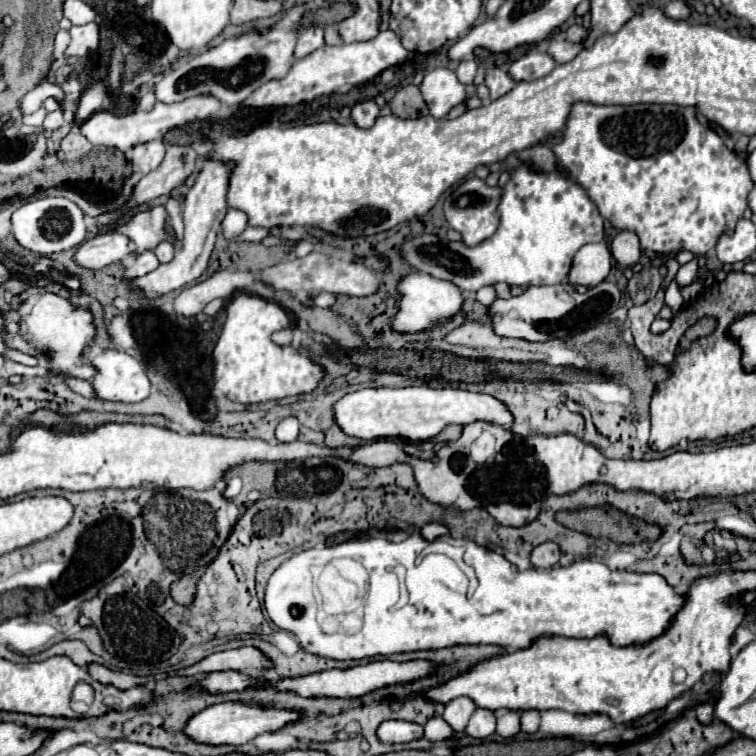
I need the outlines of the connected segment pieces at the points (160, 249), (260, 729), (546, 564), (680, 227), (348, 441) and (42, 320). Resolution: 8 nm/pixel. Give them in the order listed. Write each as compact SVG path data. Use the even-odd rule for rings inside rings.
M171 240L161 242L161 244L155 248L155 256L157 256L159 262L171 262L171 260L173 260L173 254L175 254L175 250L173 250L173 242L171 242Z
M223 702L205 708L197 716L193 716L185 728L185 734L191 736L195 742L201 744L245 744L251 738L275 732L289 722L299 720L301 716L291 710L275 710L275 708L261 708L257 704L241 704L241 702Z
M555 542L539 544L531 552L531 566L533 568L551 568L559 562L559 556L561 556L561 552L559 552L559 546Z
M577 102L567 118L565 130L563 130L563 140L559 144L553 146L553 152L559 160L561 170L565 170L575 182L579 182L589 198L595 202L595 206L599 208L601 216L607 218L617 230L631 230L639 236L641 240L641 248L643 250L651 250L651 252L681 252L687 250L695 256L707 254L711 248L717 246L719 236L723 236L727 230L735 228L735 222L743 216L743 212L747 210L747 196L753 190L755 182L751 182L749 170L745 160L729 150L723 144L723 140L711 130L701 126L701 122L697 120L697 112L695 108L683 108L683 106L661 106L661 104L635 104L635 106L599 106L599 104L589 104L589 102Z
M333 424L333 426L325 432L325 444L327 444L329 448L341 448L341 446L355 448L355 446L361 446L363 442L361 442L359 438L351 438L351 436L343 434L343 430Z
M45 292L39 298L39 302L33 306L33 312L23 318L21 326L23 326L23 332L33 338L33 342L37 342L43 348L53 352L53 360L49 362L49 368L69 372L71 376L83 378L83 380L89 380L95 374L95 370L89 364L79 362L81 360L81 350L93 340L93 332L95 332L93 316L87 310L83 310L79 306L73 306L63 296Z

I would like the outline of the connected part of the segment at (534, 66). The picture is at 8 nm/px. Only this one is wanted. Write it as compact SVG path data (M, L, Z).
M531 50L509 66L509 76L515 82L531 82L547 76L555 66L557 62L553 60L553 56L543 50Z

